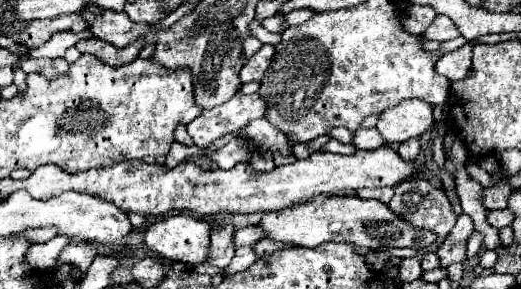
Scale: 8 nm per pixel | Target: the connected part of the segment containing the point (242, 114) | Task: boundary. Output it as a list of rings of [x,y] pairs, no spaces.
[[[238,91],[236,97],[228,99],[220,107],[204,109],[200,117],[196,117],[192,123],[186,125],[186,129],[194,139],[194,143],[206,149],[218,137],[224,137],[228,133],[238,133],[252,119],[260,119],[264,115],[266,115],[266,103],[264,99],[260,99],[258,93],[242,95]]]

